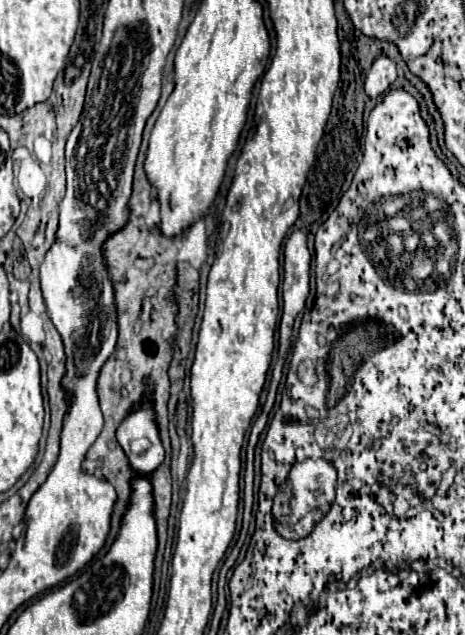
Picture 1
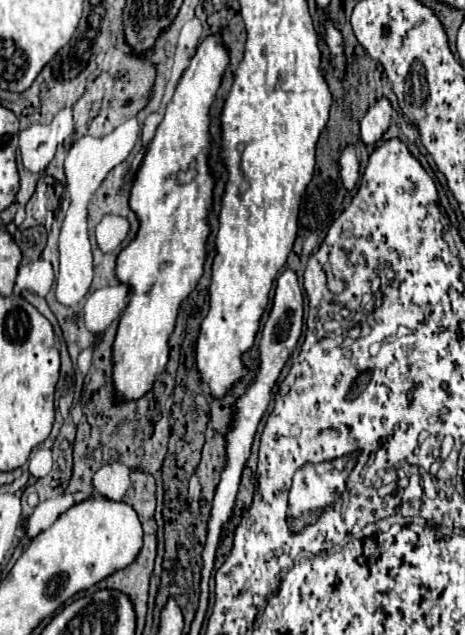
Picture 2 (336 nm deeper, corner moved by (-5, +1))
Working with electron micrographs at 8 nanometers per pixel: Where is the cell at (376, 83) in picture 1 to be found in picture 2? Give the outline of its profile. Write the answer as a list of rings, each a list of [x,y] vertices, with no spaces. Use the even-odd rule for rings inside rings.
[[[381,98],[375,102],[375,106],[369,108],[365,118],[361,120],[361,142],[363,144],[375,144],[383,138],[383,134],[389,130],[391,122],[391,104],[387,98]]]

